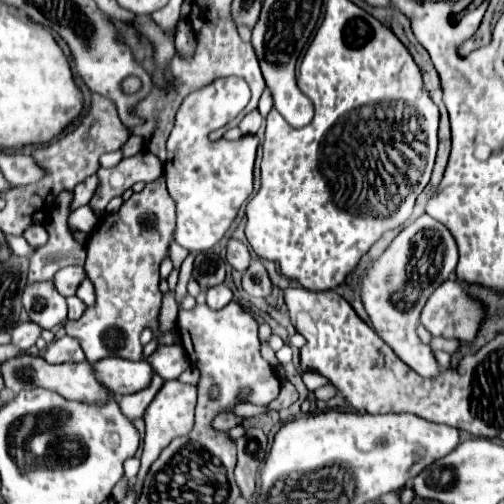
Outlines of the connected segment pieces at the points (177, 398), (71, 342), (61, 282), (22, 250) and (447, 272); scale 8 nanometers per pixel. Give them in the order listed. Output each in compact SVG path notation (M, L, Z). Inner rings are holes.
M178 380L164 382L160 392L156 394L154 402L148 406L144 420L146 420L146 436L144 436L144 450L142 450L142 466L138 472L136 490L140 490L142 478L150 464L160 456L160 452L178 436L184 436L194 426L194 408L196 408L196 386L194 384L180 384Z
M62 336L58 340L54 340L46 352L42 354L42 358L50 364L62 364L62 362L82 362L84 360L84 352L80 348L80 342L72 336Z
M66 266L66 268L62 268L62 270L56 272L56 276L54 276L52 282L54 282L56 290L64 298L68 298L68 296L74 296L74 292L76 292L78 284L82 282L82 278L86 278L84 268L80 268L80 266Z
M8 234L8 236L6 236L6 242L8 242L10 252L16 254L16 256L30 256L30 254L34 252L34 250L30 250L30 244L28 244L22 236L12 236L12 234Z
M428 214L414 220L414 224L408 224L384 250L384 254L368 268L366 278L360 282L360 296L362 304L372 320L372 326L376 334L386 340L388 346L398 354L400 360L404 360L412 370L416 370L424 378L436 378L442 374L442 368L438 366L434 352L428 344L420 342L416 336L416 324L422 306L426 304L426 298L446 280L452 276L454 268L458 264L458 246L450 230L430 218ZM408 290L406 306L402 308L402 302L396 302L396 294L402 294Z

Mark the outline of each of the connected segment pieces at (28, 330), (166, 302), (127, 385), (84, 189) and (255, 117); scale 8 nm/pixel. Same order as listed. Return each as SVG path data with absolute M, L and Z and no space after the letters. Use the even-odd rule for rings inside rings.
M24 322L24 324L18 324L14 330L12 330L12 344L18 346L22 352L26 352L30 346L36 344L38 336L40 336L40 326L34 324L34 322Z
M169 290L162 298L162 306L158 317L158 325L161 332L171 330L176 325L178 305L175 300L175 291Z
M104 358L94 364L98 370L98 382L102 382L114 396L134 394L150 386L152 368L146 360L122 360L122 358Z
M96 176L90 178L90 180L86 180L86 182L82 182L82 184L78 184L78 186L74 188L74 200L72 200L70 212L74 212L76 208L88 204L90 198L92 198L92 194L94 194L94 190L96 190L96 186L98 186L98 178L96 178Z
M254 110L254 112L250 112L248 116L242 118L242 122L238 124L238 128L242 130L242 134L256 134L258 128L260 128L260 122L262 122L262 118L260 118L258 110Z

